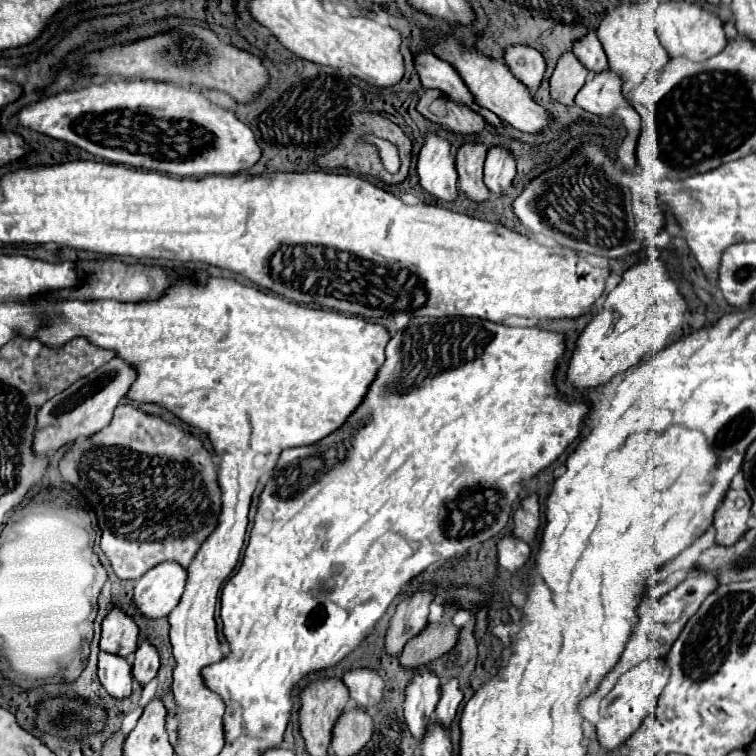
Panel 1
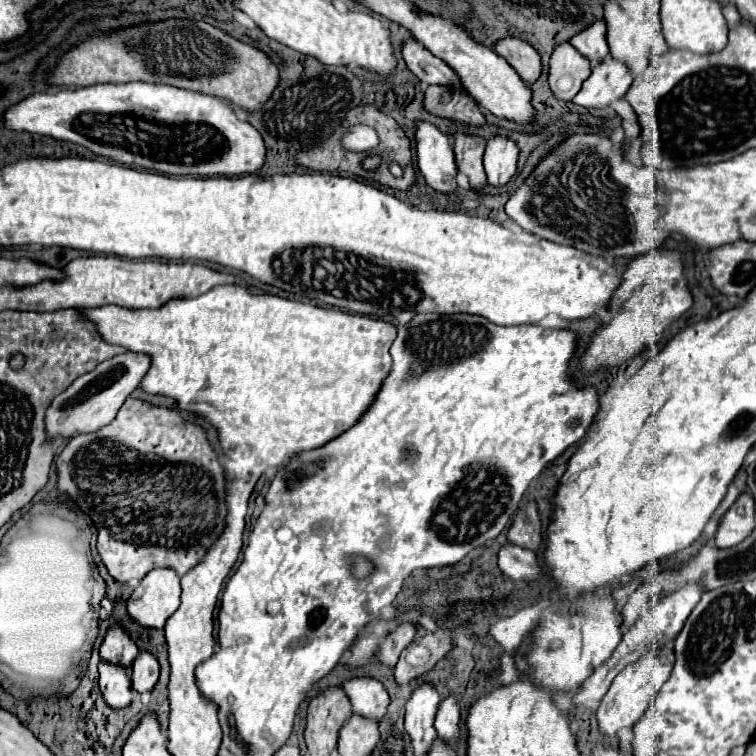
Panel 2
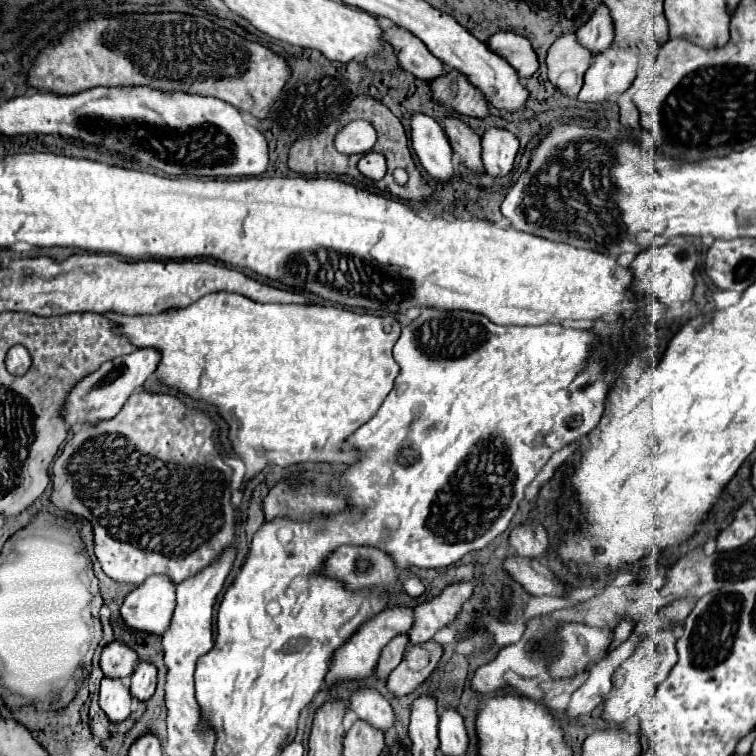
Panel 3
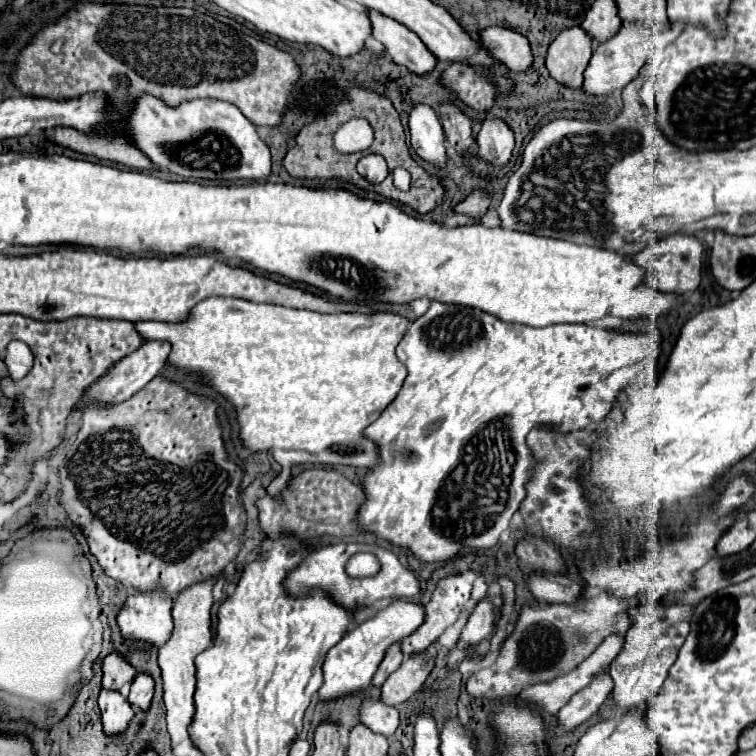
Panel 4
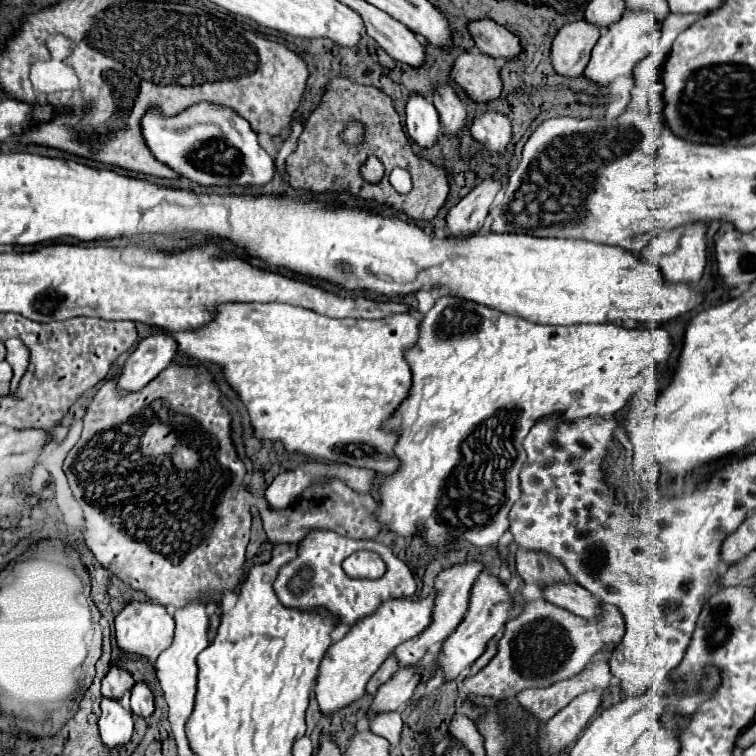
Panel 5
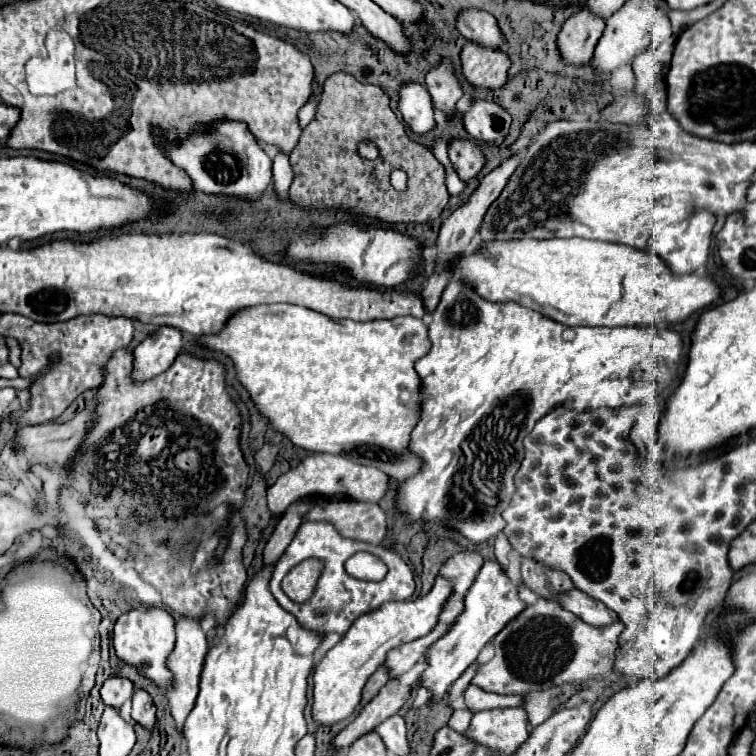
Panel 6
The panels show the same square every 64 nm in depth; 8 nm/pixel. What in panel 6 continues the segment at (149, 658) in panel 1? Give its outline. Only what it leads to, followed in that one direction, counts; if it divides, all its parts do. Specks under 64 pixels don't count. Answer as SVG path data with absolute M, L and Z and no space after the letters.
M142 690L134 692L134 696L132 696L132 718L134 718L136 724L140 724L140 726L144 726L148 730L152 730L154 724L156 724L156 708L154 708L154 702Z

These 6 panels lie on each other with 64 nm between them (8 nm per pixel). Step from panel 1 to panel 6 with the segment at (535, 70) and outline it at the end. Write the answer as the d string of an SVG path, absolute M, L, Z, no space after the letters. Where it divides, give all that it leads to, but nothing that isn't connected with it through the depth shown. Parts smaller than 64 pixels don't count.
M468 8L456 16L456 28L464 38L472 42L492 48L504 48L504 38L500 36L496 18L488 12Z

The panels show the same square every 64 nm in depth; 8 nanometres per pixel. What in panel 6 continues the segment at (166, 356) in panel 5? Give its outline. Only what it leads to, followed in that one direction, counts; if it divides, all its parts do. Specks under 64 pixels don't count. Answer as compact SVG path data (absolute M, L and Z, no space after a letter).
M162 326L154 334L150 334L144 342L134 348L134 374L132 378L138 382L150 380L164 370L170 368L174 358L180 354L184 346L184 334L178 328Z

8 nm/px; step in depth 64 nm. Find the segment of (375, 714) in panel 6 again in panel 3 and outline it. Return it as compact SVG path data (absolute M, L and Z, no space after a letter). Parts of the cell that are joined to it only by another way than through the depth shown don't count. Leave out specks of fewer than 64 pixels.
M434 640L418 646L418 652L406 650L404 660L398 664L396 670L390 672L390 676L386 680L386 688L396 698L412 694L432 674L432 670L436 668L440 658L442 658L442 646L436 644Z

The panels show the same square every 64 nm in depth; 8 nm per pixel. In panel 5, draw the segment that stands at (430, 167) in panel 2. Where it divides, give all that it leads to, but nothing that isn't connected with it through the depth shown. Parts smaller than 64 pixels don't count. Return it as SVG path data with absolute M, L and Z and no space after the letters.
M410 92L406 100L406 128L408 134L420 144L420 146L432 146L436 144L440 136L440 120L434 104L418 94Z

